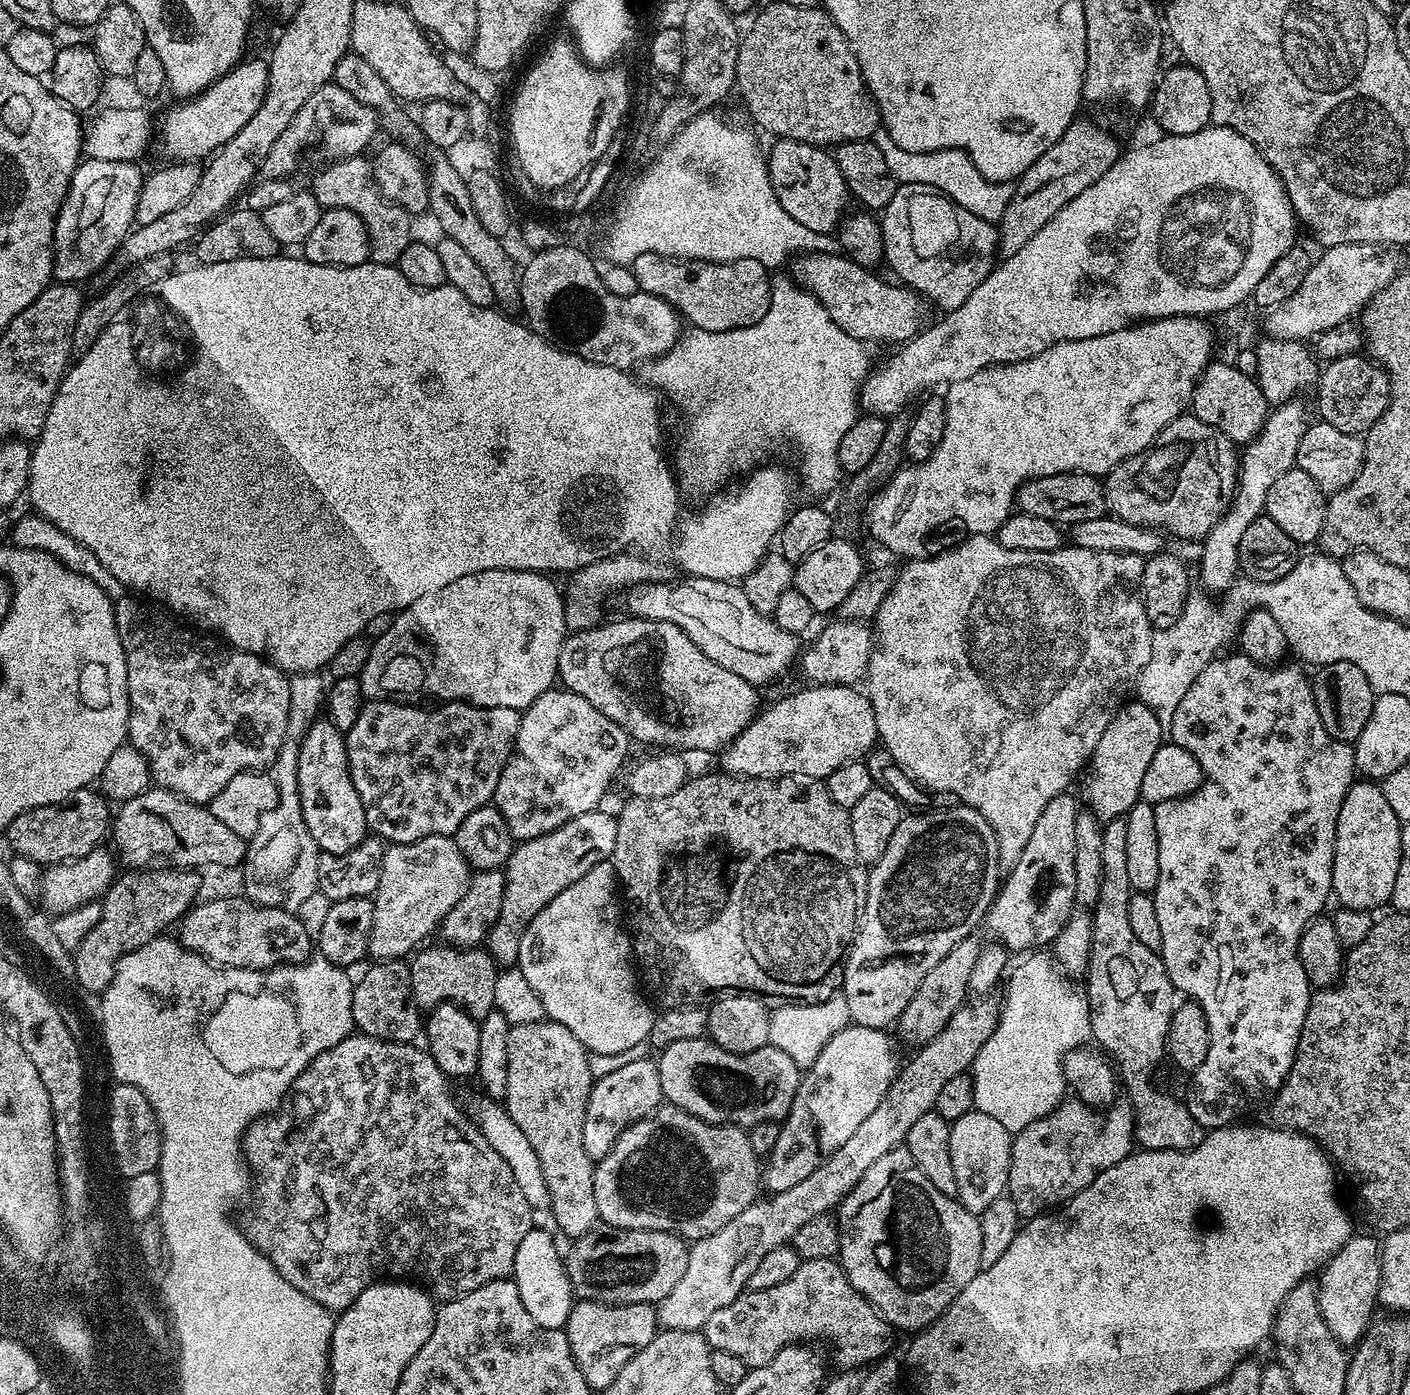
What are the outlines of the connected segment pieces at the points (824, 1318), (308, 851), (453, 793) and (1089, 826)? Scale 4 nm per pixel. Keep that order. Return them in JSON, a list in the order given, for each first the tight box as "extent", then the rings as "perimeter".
[{"extent":[702,1259,894,1370],"perimeter":[[[801,1259],[798,1270],[786,1278],[778,1286],[770,1286],[770,1290],[758,1290],[753,1292],[745,1290],[740,1293],[730,1306],[722,1306],[722,1310],[714,1310],[710,1318],[706,1318],[702,1329],[706,1342],[718,1352],[729,1352],[734,1358],[742,1358],[747,1368],[757,1368],[766,1362],[773,1360],[782,1350],[791,1344],[804,1344],[816,1342],[825,1336],[832,1343],[832,1360],[840,1370],[860,1370],[863,1364],[875,1365],[885,1359],[892,1348],[892,1335],[894,1329],[875,1308],[869,1300],[858,1298],[857,1293],[845,1290],[840,1300],[832,1300],[832,1265],[833,1261],[827,1260],[803,1260]]]},{"extent":[242,673,326,912],"perimeter":[[[295,673],[290,678],[287,732],[281,750],[270,769],[270,775],[275,780],[278,790],[278,802],[274,810],[269,810],[262,817],[262,826],[258,826],[258,834],[254,834],[247,841],[248,852],[242,865],[243,895],[255,904],[281,908],[287,912],[300,910],[300,907],[318,892],[316,883],[322,853],[310,830],[306,830],[306,818],[302,818],[302,798],[298,790],[298,754],[300,741],[309,726],[319,717],[326,698],[326,682],[321,678],[319,673]]]},{"extent":[346,698,521,844],"perimeter":[[[396,698],[368,700],[364,709],[358,714],[358,722],[354,722],[354,726],[346,734],[350,778],[354,782],[354,790],[358,790],[358,798],[362,798],[362,810],[366,814],[366,822],[369,829],[388,844],[409,844],[427,836],[455,837],[462,822],[466,822],[466,818],[470,818],[474,810],[478,810],[495,797],[498,778],[512,756],[512,749],[516,747],[521,713],[515,708],[479,708],[473,704],[459,702],[444,702],[436,706],[440,708],[432,708],[427,712],[424,708],[415,708],[412,704],[404,703],[408,702],[401,702]]]},{"extent":[1054,810,1102,977],"perimeter":[[[1081,810],[1074,822],[1074,876],[1076,878],[1076,908],[1072,917],[1062,926],[1058,938],[1054,941],[1054,959],[1069,977],[1083,977],[1088,971],[1088,955],[1092,949],[1092,918],[1087,911],[1096,907],[1100,893],[1100,875],[1102,874],[1102,824],[1091,812]]]}]

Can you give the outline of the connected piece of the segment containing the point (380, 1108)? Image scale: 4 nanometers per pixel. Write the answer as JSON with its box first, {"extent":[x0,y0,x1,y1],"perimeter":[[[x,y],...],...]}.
{"extent":[242,1034,534,1314],"perimeter":[[[353,1034],[346,1037],[342,1042],[338,1042],[338,1046],[327,1048],[318,1058],[312,1060],[312,1064],[297,1078],[294,1087],[291,1089],[290,1095],[287,1097],[286,1103],[279,1110],[265,1115],[263,1118],[257,1118],[249,1124],[245,1129],[242,1137],[243,1156],[247,1161],[251,1175],[254,1177],[254,1196],[256,1192],[256,1205],[252,1208],[252,1213],[248,1216],[248,1221],[242,1224],[242,1231],[248,1237],[250,1243],[267,1256],[272,1265],[278,1270],[278,1274],[282,1274],[282,1278],[286,1278],[286,1282],[290,1282],[290,1286],[294,1286],[298,1290],[302,1290],[302,1294],[306,1294],[310,1298],[314,1298],[314,1302],[318,1302],[322,1307],[328,1309],[333,1314],[339,1314],[345,1308],[355,1302],[358,1294],[362,1294],[362,1290],[366,1290],[372,1284],[383,1281],[385,1278],[395,1278],[401,1282],[415,1282],[423,1286],[437,1301],[443,1302],[451,1300],[453,1296],[465,1296],[470,1290],[478,1290],[478,1286],[482,1286],[486,1282],[494,1282],[495,1280],[507,1280],[513,1275],[514,1260],[518,1246],[521,1245],[528,1231],[534,1227],[534,1211],[527,1204],[525,1195],[522,1194],[521,1187],[514,1180],[510,1167],[507,1166],[502,1156],[486,1142],[486,1138],[481,1134],[479,1127],[473,1121],[468,1121],[468,1116],[462,1109],[456,1105],[456,1100],[452,1097],[452,1092],[448,1089],[450,1084],[449,1077],[444,1075],[444,1071],[434,1062],[434,1058],[423,1047],[416,1048],[415,1043],[397,1044],[392,1040],[387,1040],[378,1036],[365,1036],[363,1034]]]}

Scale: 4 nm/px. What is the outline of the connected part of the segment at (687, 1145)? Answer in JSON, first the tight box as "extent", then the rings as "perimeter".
{"extent":[594,1103,762,1242],"perimeter":[[[665,1103],[646,1118],[642,1118],[626,1130],[622,1130],[618,1142],[614,1142],[614,1146],[610,1146],[610,1154],[606,1154],[606,1158],[595,1161],[594,1164],[594,1206],[596,1207],[597,1217],[607,1227],[673,1232],[676,1236],[684,1237],[685,1241],[688,1242],[701,1240],[718,1230],[722,1230],[722,1226],[726,1226],[726,1222],[730,1222],[730,1218],[738,1218],[738,1214],[742,1214],[742,1210],[746,1210],[746,1206],[756,1203],[761,1192],[762,1164],[754,1154],[754,1150],[750,1150],[750,1138],[745,1129],[735,1124],[711,1124],[686,1110],[675,1108],[669,1103]]]}

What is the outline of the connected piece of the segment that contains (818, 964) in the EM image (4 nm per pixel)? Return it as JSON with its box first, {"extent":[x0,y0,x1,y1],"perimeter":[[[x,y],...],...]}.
{"extent":[610,772,869,1009],"perimeter":[[[717,772],[709,776],[693,775],[674,794],[664,798],[647,800],[632,796],[616,816],[618,842],[610,863],[616,867],[616,878],[626,905],[626,928],[630,933],[639,979],[650,996],[652,991],[651,999],[657,1005],[664,1004],[660,1006],[665,1009],[700,1006],[721,994],[747,994],[761,998],[781,996],[781,1001],[797,1004],[826,1002],[843,989],[845,957],[856,939],[858,921],[868,893],[869,869],[858,858],[858,850],[854,850],[849,809],[838,806],[838,802],[830,798],[828,785],[820,778],[777,776],[771,780],[749,780]]]}

